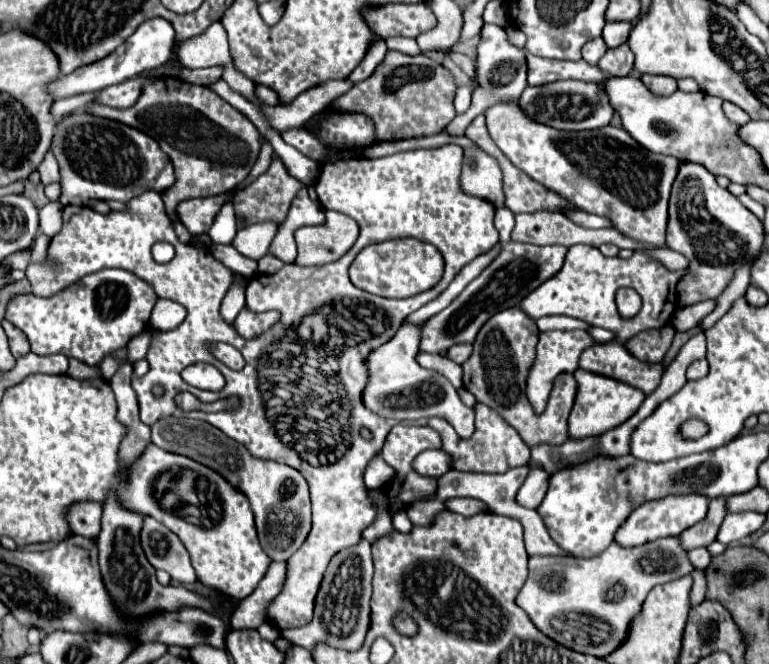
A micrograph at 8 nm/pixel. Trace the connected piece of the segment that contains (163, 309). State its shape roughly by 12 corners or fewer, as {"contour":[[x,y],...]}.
{"contour":[[158,300],[150,326],[172,330],[186,318],[186,310]]}

